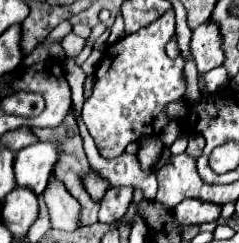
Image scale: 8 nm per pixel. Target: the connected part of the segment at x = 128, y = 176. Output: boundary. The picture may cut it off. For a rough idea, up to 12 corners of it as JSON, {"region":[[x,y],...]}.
{"region":[[83,126],[85,154],[97,174],[113,188],[139,188],[155,200],[157,178],[141,170],[139,160],[127,152],[105,160]]}

